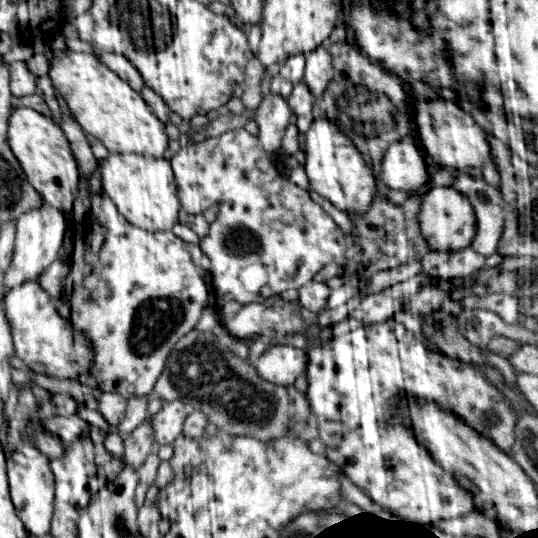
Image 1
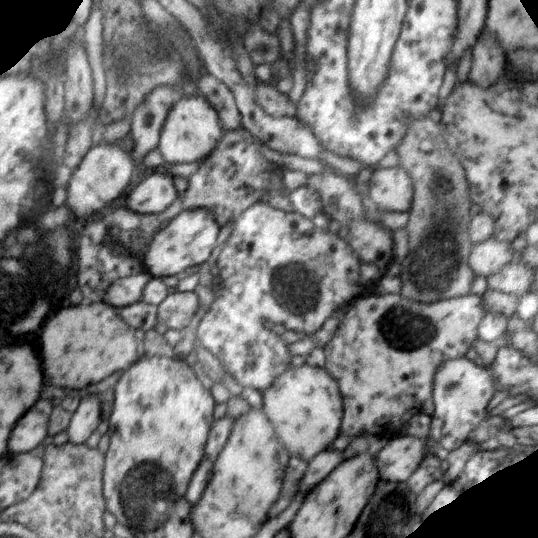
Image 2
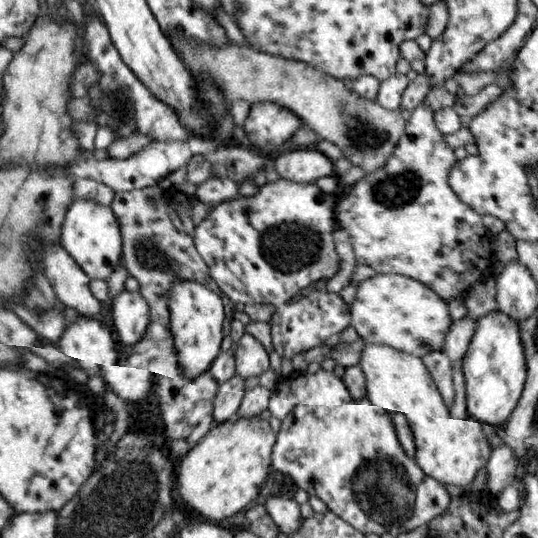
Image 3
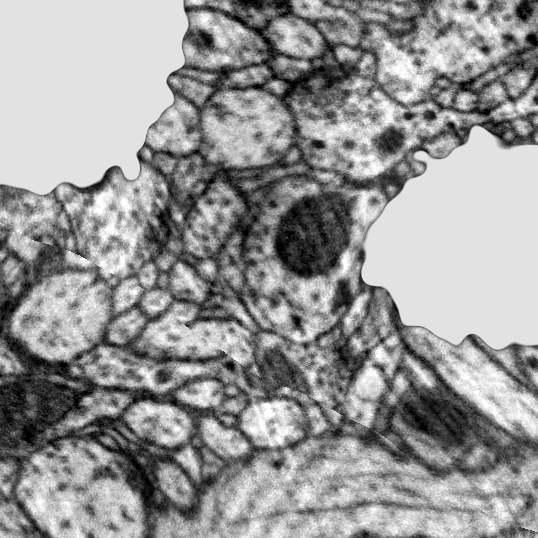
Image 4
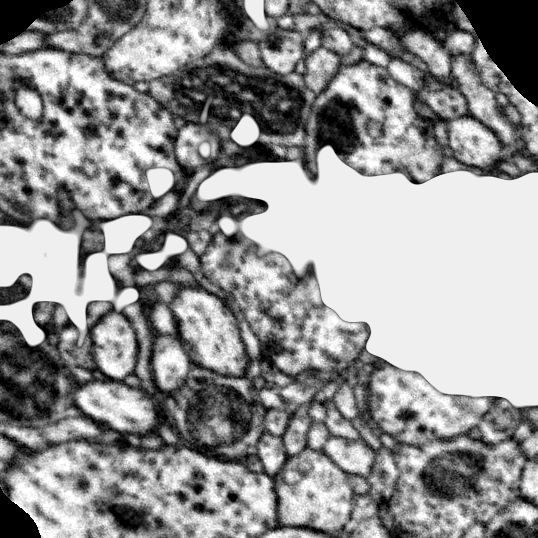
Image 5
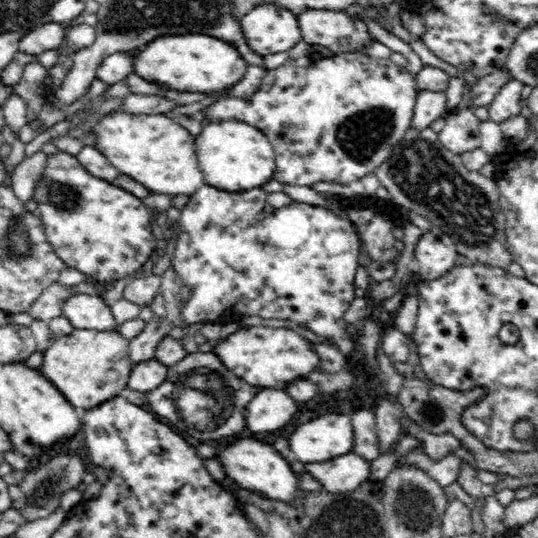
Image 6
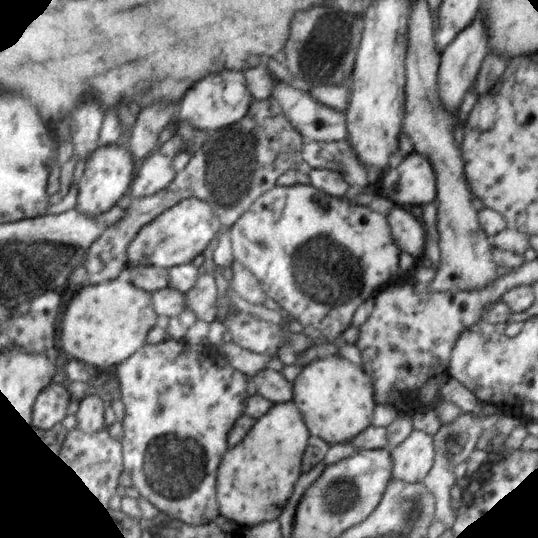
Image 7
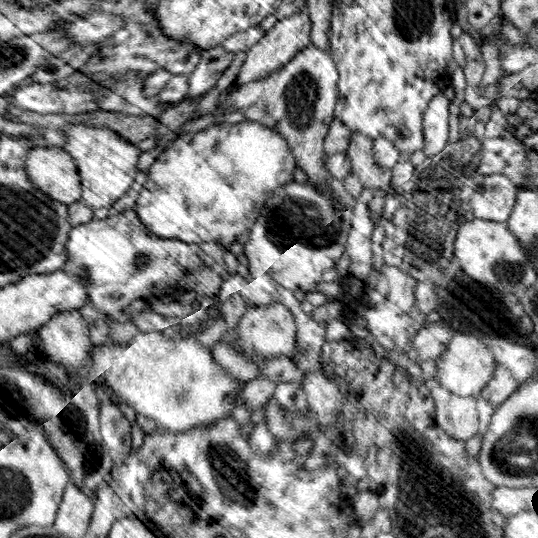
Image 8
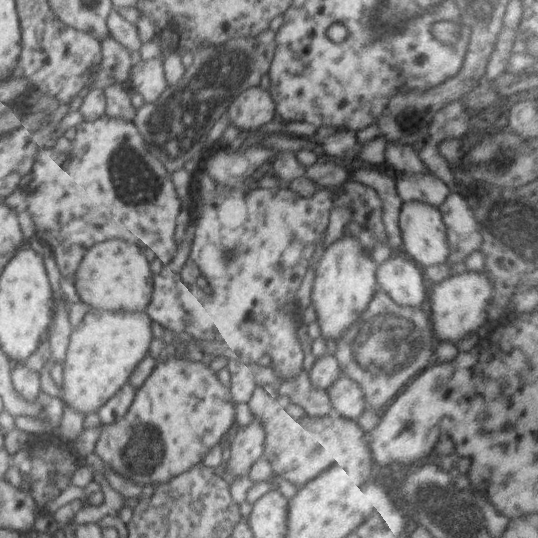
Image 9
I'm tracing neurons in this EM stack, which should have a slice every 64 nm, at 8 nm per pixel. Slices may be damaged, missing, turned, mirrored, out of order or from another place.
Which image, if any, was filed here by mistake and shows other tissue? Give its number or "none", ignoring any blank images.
8

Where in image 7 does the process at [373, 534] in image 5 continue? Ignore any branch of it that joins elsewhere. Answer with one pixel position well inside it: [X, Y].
[48, 413]

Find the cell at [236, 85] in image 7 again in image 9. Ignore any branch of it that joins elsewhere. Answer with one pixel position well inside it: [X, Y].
[419, 225]

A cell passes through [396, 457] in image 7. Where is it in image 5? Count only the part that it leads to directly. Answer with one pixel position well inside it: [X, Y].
[474, 145]

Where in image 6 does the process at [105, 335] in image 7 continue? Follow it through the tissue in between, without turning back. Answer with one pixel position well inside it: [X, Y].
[88, 364]

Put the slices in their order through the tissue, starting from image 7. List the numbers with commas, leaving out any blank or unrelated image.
7, 4, 3, 2, 1, 9, 6, 5

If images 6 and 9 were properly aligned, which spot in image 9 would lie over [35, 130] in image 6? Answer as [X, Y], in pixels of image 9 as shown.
[81, 464]

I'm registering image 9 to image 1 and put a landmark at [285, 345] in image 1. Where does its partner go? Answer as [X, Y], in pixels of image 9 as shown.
[251, 129]

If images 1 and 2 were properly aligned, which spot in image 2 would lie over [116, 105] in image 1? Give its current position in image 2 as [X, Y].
[236, 473]

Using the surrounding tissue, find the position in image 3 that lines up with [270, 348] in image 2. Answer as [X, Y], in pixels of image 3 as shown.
[322, 300]

